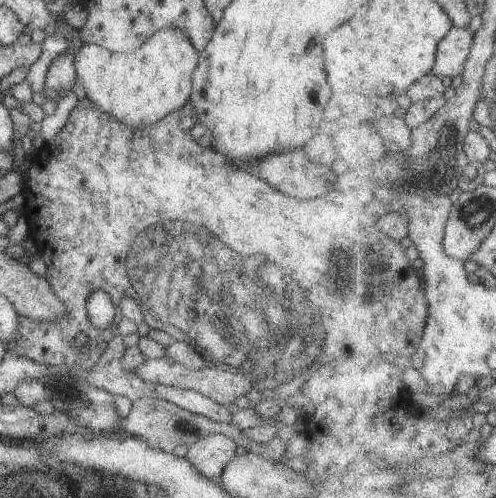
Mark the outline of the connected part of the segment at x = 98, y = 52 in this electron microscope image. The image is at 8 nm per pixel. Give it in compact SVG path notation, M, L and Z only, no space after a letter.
M168 27L152 34L142 46L128 54L112 52L98 45L82 44L75 56L75 69L87 97L98 108L138 130L142 126L154 125L156 121L177 111L191 100L193 74L198 66L199 56L199 50L183 30Z

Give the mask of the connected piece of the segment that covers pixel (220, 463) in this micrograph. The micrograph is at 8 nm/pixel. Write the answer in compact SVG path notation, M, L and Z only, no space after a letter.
M211 434L188 448L185 456L200 474L220 482L224 467L236 455L237 442L223 434Z

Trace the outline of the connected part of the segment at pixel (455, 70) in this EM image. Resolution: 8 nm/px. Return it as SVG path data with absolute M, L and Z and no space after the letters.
M455 26L441 42L434 73L450 76L452 79L467 72L466 65L473 54L476 36L469 27Z

